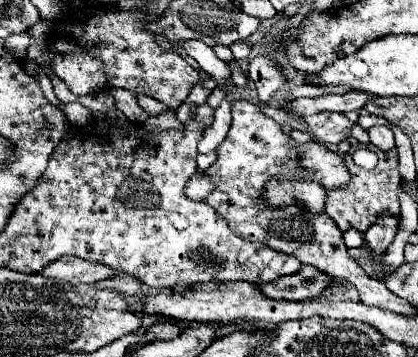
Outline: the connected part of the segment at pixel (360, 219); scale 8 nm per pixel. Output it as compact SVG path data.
M360 144L360 146L376 152L378 158L380 158L376 168L364 170L364 168L356 166L354 160L352 160L352 154L355 152L356 147L351 146L350 150L344 155L346 166L348 166L348 170L352 174L350 186L344 192L328 192L330 196L326 194L326 214L338 224L338 228L342 232L348 230L348 228L358 228L360 232L366 232L384 214L400 218L400 198L398 198L398 194L400 194L402 182L400 182L400 174L398 174L397 170L398 150L392 148L390 152L382 152L380 148L374 148L373 144Z

